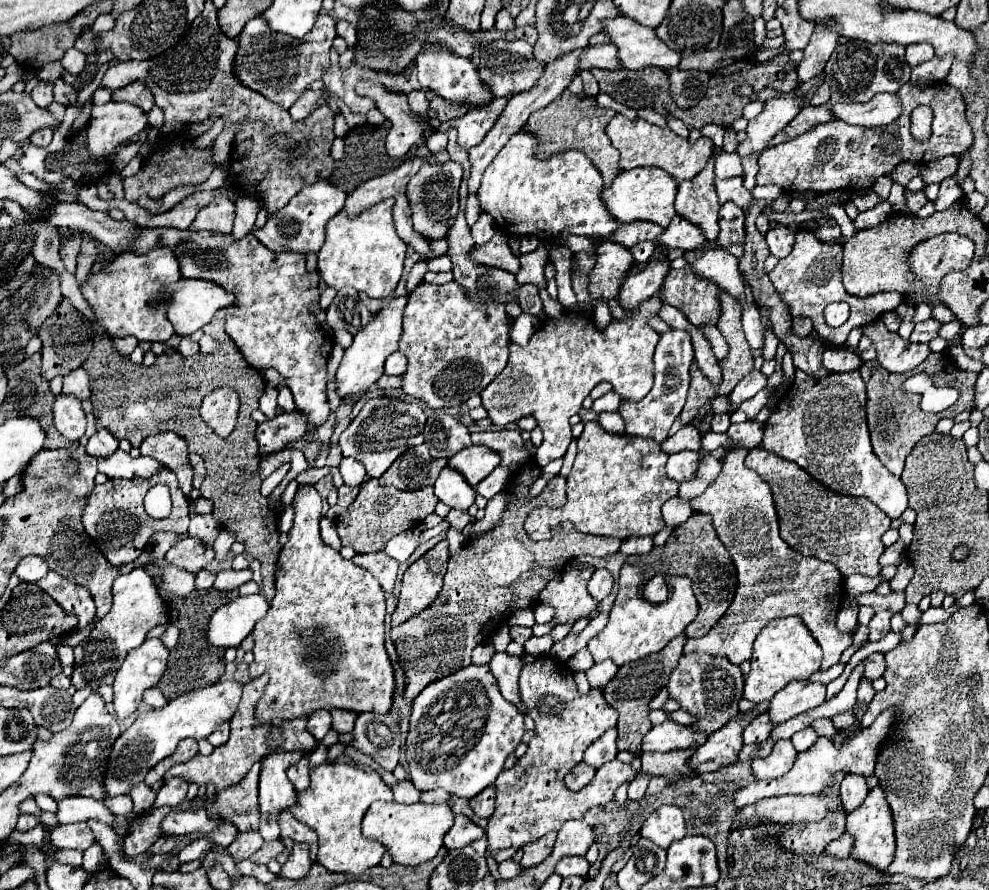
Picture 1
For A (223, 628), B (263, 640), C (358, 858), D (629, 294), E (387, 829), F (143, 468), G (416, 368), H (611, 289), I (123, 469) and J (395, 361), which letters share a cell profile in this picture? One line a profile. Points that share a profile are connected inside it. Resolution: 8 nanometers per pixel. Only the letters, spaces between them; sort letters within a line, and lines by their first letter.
A
B
C
D
E
F I
G
H
J

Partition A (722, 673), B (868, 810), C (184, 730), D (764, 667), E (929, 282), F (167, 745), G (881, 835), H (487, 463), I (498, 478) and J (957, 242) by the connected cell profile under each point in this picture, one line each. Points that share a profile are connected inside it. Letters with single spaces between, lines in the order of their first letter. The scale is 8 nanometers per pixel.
A
B G
C F
D
E J
H
I

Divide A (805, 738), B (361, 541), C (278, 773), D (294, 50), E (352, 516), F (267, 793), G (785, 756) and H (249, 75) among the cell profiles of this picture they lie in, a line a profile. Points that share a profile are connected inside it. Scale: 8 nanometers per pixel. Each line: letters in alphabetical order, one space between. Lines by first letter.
A
B E
C F
D H
G

